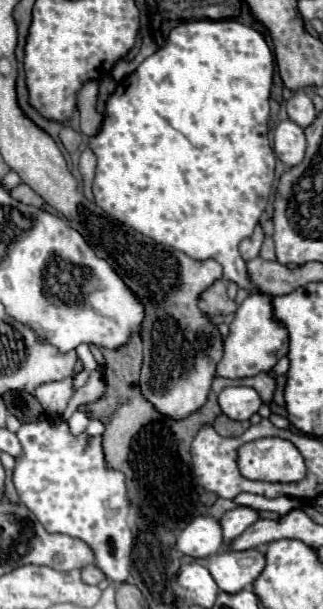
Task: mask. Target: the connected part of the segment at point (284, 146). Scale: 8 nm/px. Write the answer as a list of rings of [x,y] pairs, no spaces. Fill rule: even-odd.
[[[282,120],[274,130],[274,152],[288,166],[300,164],[306,152],[304,130],[292,120]]]

